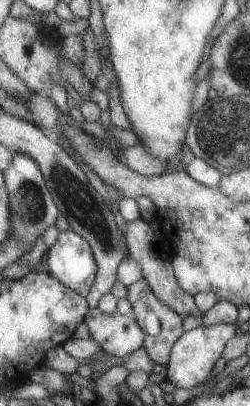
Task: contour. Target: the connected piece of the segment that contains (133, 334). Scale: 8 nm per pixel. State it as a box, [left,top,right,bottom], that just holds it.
[84,308,142,354]

